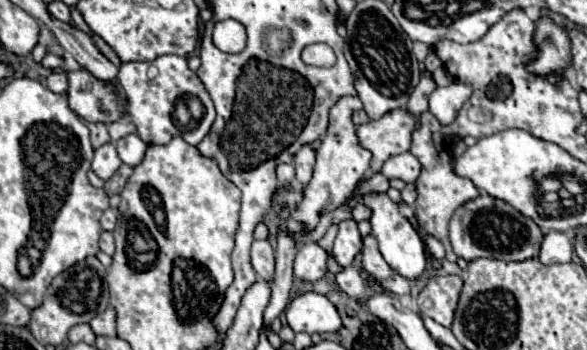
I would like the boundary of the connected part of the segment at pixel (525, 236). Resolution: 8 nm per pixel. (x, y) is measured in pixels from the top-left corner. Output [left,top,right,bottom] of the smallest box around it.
[450,195,544,261]

